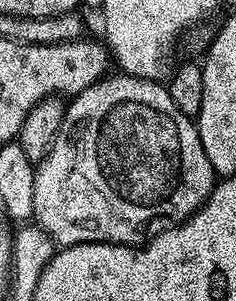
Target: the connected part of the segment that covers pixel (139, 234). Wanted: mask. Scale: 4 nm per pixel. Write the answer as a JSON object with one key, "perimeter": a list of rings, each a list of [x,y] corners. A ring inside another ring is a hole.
{"perimeter":[[[123,72],[117,75],[117,78],[112,78],[113,76],[101,78],[100,81],[83,90],[81,94],[75,95],[67,103],[58,136],[50,152],[36,166],[32,218],[35,225],[40,226],[50,235],[57,247],[63,248],[83,242],[112,242],[116,246],[142,246],[145,242],[152,241],[162,231],[178,226],[181,222],[187,222],[212,194],[214,175],[210,160],[206,160],[206,152],[202,148],[200,132],[196,129],[195,121],[179,110],[178,105],[171,98],[167,85],[150,79],[133,78]]]}

